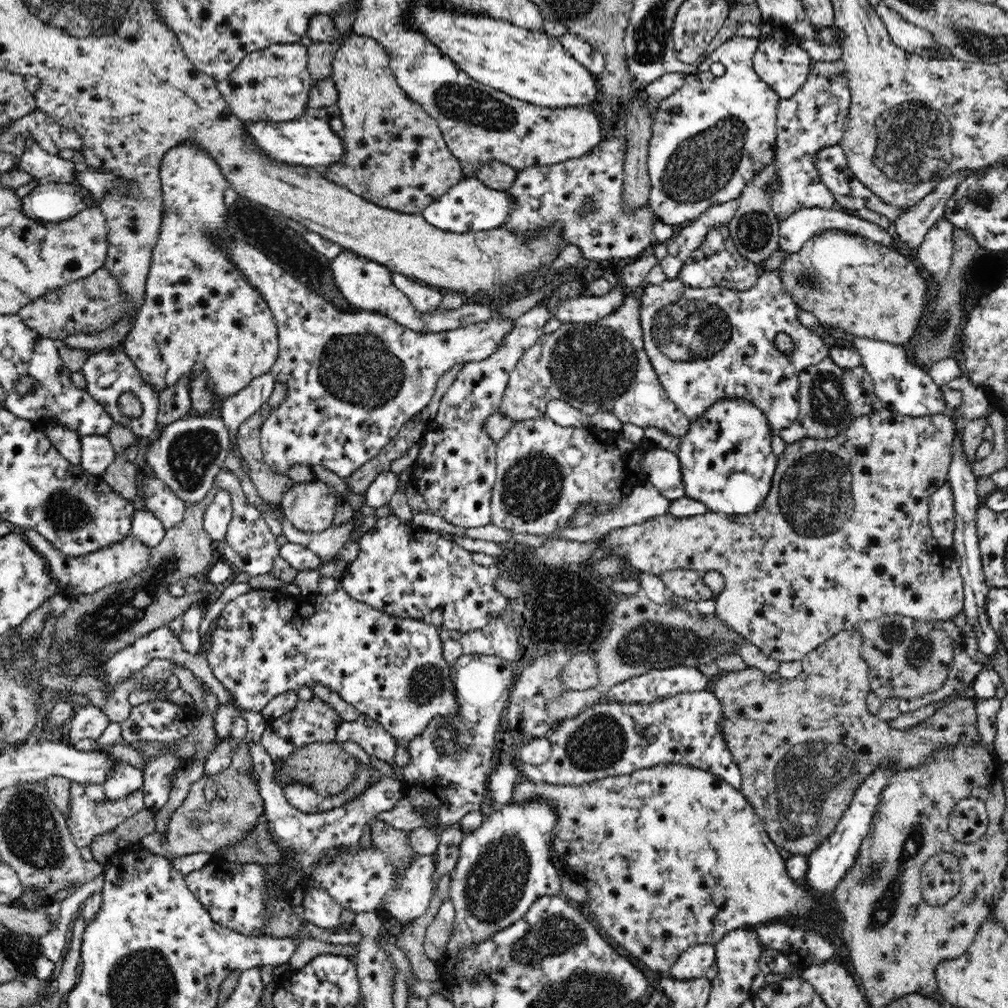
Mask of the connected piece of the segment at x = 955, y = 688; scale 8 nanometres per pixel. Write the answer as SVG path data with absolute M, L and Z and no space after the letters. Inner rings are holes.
M962 635L954 651L953 659L947 672L947 677L942 686L934 692L929 692L920 698L899 699L900 712L914 712L922 706L932 704L945 699L946 696L957 694L957 692L967 690L975 679L975 676L985 668L984 653L978 650L979 644L976 640L968 635L968 638Z

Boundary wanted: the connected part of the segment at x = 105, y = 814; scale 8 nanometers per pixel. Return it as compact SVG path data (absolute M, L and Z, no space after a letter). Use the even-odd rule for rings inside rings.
M70 781L70 804L69 811L65 816L67 827L72 835L76 848L84 848L95 839L97 834L107 833L112 831L116 826L122 824L124 820L128 820L137 812L140 812L145 807L144 793L138 790L122 800L110 800L105 798L102 802L96 803L84 793L84 784Z

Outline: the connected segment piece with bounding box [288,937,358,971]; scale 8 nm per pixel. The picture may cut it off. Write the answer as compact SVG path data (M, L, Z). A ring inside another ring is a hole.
M306 937L299 942L288 964L292 971L297 971L302 970L302 968L316 958L316 956L322 954L339 955L350 958L355 957L357 952L357 945L332 944L326 943L326 940L323 940L323 938L317 940Z

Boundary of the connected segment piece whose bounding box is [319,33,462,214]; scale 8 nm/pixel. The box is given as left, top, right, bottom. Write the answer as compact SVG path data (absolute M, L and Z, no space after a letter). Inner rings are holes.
M355 33L352 34L348 40L344 41L335 52L331 76L334 79L336 89L338 89L338 102L336 102L336 105L340 113L340 118L342 119L342 124L344 125L344 134L342 134L340 138L343 138L343 143L346 145L346 154L344 154L342 160L336 162L336 164L319 168L319 172L322 173L326 179L330 179L330 181L342 187L346 187L350 192L361 196L364 200L377 203L379 207L390 208L403 213L421 214L422 210L435 200L438 200L443 194L446 194L450 188L462 178L462 167L458 159L452 155L452 152L450 152L450 149L447 147L443 135L439 130L438 123L418 103L415 103L408 94L406 94L406 91L399 87L394 74L390 72L389 60L390 57L388 57L388 53L378 41L372 40L368 36L360 36Z

